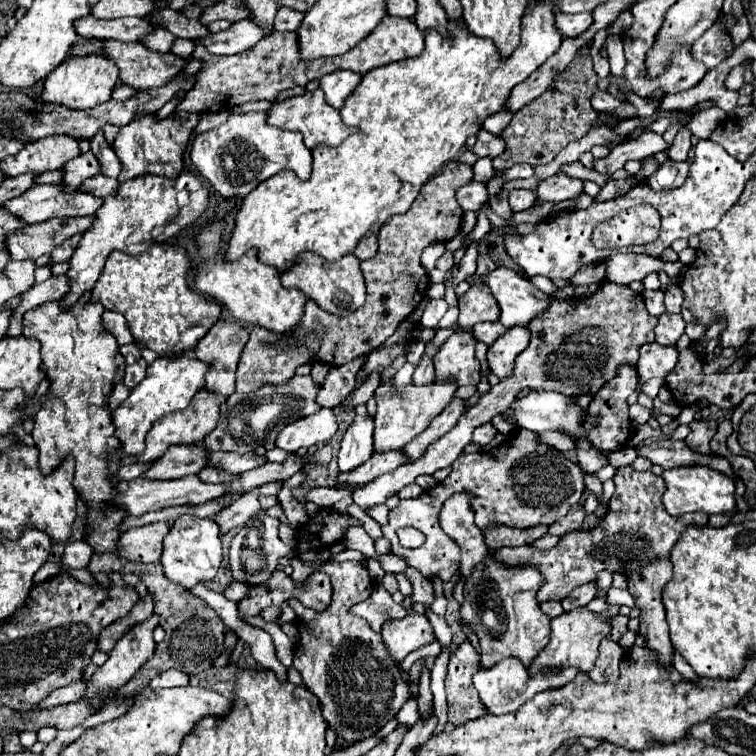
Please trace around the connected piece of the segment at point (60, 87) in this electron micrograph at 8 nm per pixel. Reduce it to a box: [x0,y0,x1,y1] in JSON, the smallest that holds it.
[41,56,117,110]

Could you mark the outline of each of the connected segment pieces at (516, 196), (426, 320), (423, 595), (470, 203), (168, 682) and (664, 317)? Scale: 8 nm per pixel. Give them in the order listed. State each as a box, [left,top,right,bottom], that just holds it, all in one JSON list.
[[509,190,535,212],[421,299,447,328],[407,570,433,604],[457,182,487,210],[147,670,189,688],[655,312,685,346]]

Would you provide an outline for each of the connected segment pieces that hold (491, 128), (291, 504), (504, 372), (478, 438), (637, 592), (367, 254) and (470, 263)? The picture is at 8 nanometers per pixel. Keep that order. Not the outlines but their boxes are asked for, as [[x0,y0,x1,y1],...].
[[483,112,513,134],[277,471,309,528],[487,328,529,378],[473,422,497,446],[629,560,673,666],[353,236,377,260],[453,242,477,288]]

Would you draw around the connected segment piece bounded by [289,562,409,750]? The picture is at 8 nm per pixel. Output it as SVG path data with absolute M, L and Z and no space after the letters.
M329 562L321 568L329 572L333 584L333 602L323 612L313 612L291 600L295 610L299 642L295 646L293 666L299 670L305 686L321 700L323 718L337 732L337 748L349 748L355 742L373 736L381 726L395 718L409 700L409 686L403 680L397 662L389 656L385 642L371 626L351 614L351 606L371 596L375 582L359 562Z

